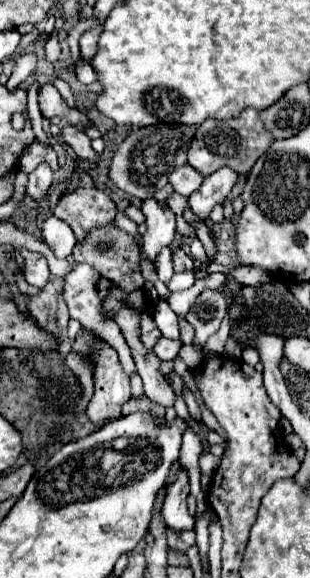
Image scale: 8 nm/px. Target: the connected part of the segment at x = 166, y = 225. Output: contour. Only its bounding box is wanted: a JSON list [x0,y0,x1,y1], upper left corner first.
[141,199,175,269]

